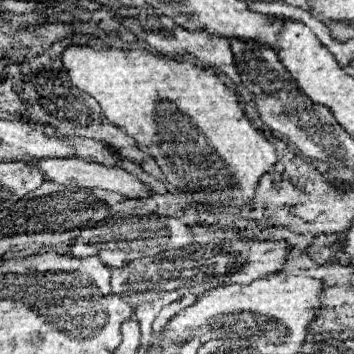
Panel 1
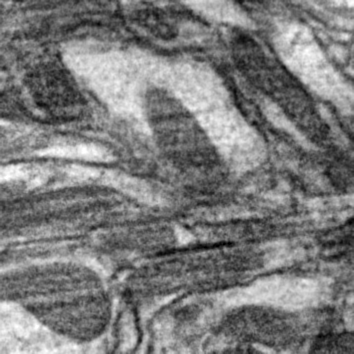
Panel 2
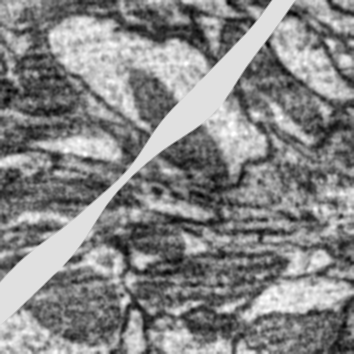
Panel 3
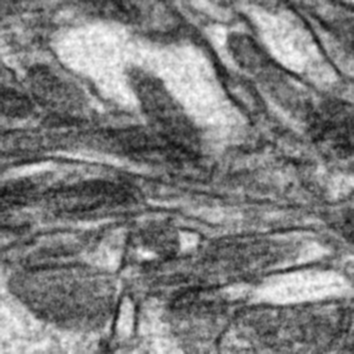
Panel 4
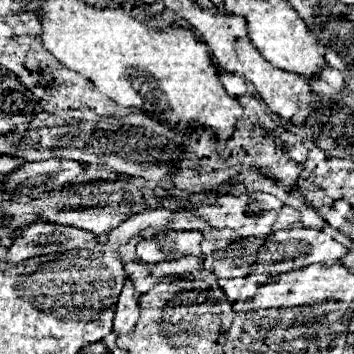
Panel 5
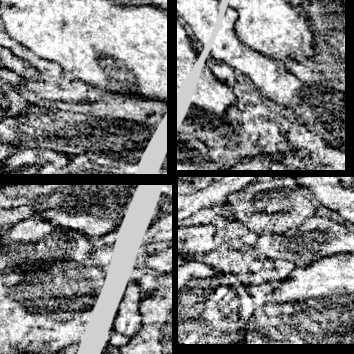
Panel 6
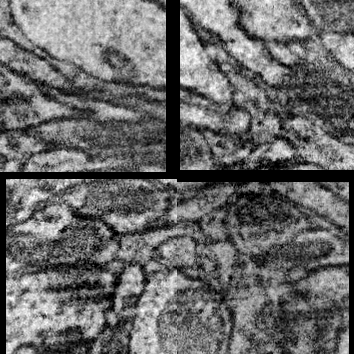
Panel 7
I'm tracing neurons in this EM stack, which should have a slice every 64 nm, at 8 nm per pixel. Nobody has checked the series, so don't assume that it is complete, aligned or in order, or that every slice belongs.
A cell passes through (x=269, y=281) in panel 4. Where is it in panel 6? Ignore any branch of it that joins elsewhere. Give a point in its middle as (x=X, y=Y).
(x=353, y=273)

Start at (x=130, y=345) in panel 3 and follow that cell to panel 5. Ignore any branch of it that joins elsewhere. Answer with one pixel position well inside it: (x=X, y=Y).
(x=127, y=315)

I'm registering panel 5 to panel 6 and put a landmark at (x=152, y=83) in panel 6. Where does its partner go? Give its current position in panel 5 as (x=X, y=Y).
(x=169, y=88)

